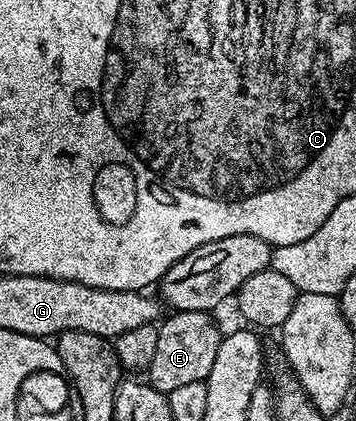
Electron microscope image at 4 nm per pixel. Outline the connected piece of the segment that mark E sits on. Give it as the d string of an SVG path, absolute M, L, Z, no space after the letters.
M173 311L168 315L165 315L159 321L158 343L154 354L154 362L150 362L146 373L147 383L165 394L178 390L190 382L204 382L207 380L210 369L214 366L214 358L218 355L218 346L220 345L220 337L222 335L222 329L216 325L215 315L212 312Z

